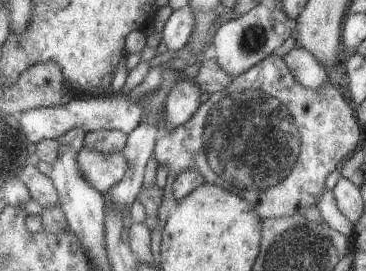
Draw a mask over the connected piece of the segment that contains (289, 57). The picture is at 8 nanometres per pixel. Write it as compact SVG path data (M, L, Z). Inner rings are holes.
M293 45L293 47L284 52L285 56L282 58L289 73L295 75L295 79L299 81L299 85L309 87L309 89L321 89L323 85L327 85L329 79L327 77L327 70L324 69L311 53Z

